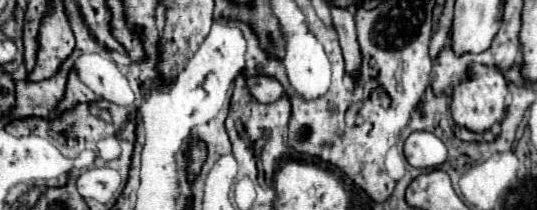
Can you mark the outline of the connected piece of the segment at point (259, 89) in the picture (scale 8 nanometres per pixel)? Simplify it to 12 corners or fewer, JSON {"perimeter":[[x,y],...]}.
{"perimeter":[[247,77],[259,103],[273,103],[285,93],[275,77]]}

